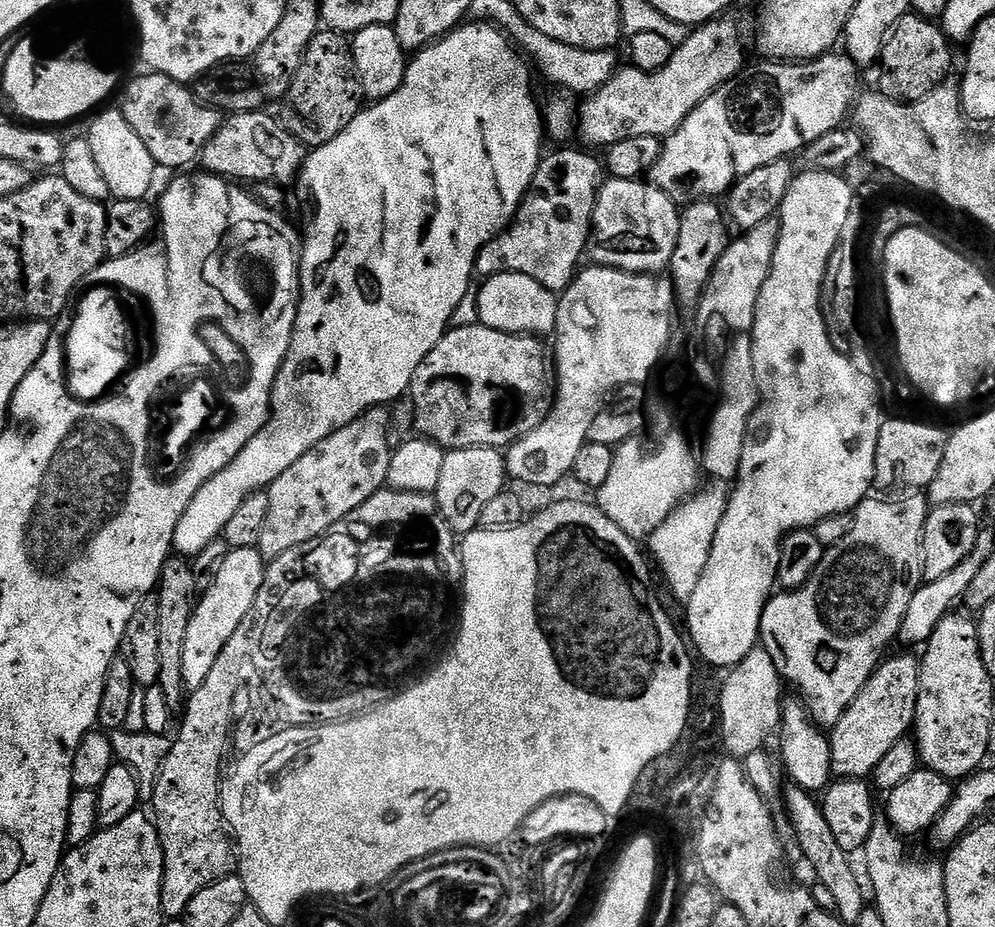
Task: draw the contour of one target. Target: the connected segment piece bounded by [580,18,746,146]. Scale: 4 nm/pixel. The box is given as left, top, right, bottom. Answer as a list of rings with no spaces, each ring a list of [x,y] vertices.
[[[717,18],[689,31],[683,44],[673,51],[670,62],[660,70],[643,72],[621,67],[580,108],[580,132],[592,144],[611,146],[626,138],[667,138],[715,88],[721,88],[745,67],[740,32],[728,18]]]

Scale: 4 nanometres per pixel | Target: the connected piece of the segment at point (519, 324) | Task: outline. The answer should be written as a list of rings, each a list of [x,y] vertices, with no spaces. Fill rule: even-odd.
[[[503,272],[487,277],[476,296],[479,323],[499,332],[518,332],[525,336],[539,337],[540,332],[551,333],[556,326],[557,293],[551,292],[542,282],[534,282],[526,274]]]

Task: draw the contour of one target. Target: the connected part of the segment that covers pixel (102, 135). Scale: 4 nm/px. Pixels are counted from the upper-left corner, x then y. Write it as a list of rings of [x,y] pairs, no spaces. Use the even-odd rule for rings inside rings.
[[[105,107],[91,117],[92,125],[86,129],[90,142],[90,151],[94,154],[106,182],[110,185],[112,196],[117,200],[142,200],[149,194],[152,183],[156,180],[158,166],[154,158],[150,158],[150,150],[146,150],[146,142],[134,134],[134,126],[126,122],[124,113],[119,107]]]

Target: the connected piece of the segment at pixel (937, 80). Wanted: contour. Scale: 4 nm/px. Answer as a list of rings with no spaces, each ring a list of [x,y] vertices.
[[[919,14],[903,16],[889,32],[880,51],[879,91],[891,100],[921,100],[944,80],[952,68],[952,48],[948,36],[939,23]]]

